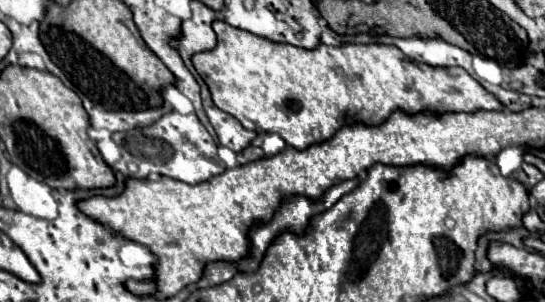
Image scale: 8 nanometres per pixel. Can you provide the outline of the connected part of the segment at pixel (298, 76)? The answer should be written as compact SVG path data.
M213 20L213 30L217 34L217 46L213 50L193 54L191 60L199 76L209 86L215 106L235 116L247 130L281 134L283 140L297 150L331 138L341 126L355 120L365 124L381 124L395 108L409 114L425 110L425 106L433 106L433 110L503 110L497 98L463 68L433 68L417 64L405 58L405 54L401 54L401 50L393 44L319 44L313 50L307 50L255 36L247 30L233 28L223 20Z

